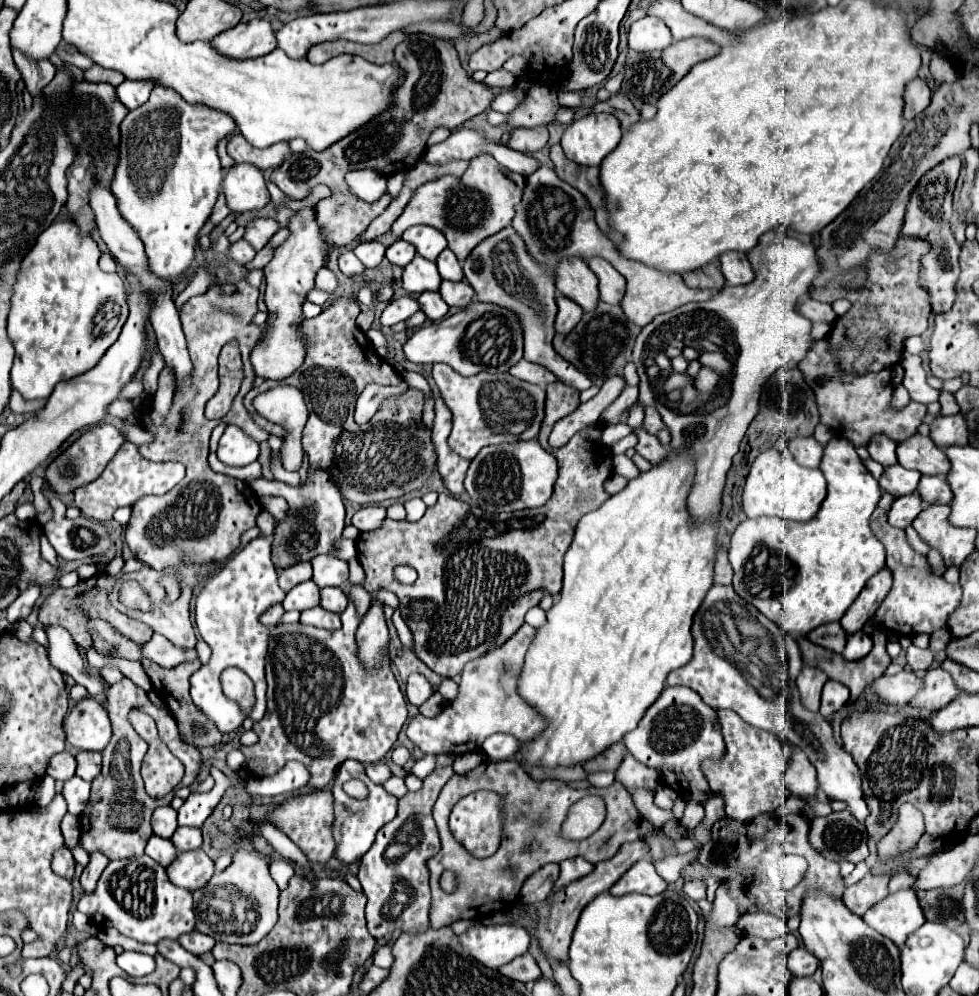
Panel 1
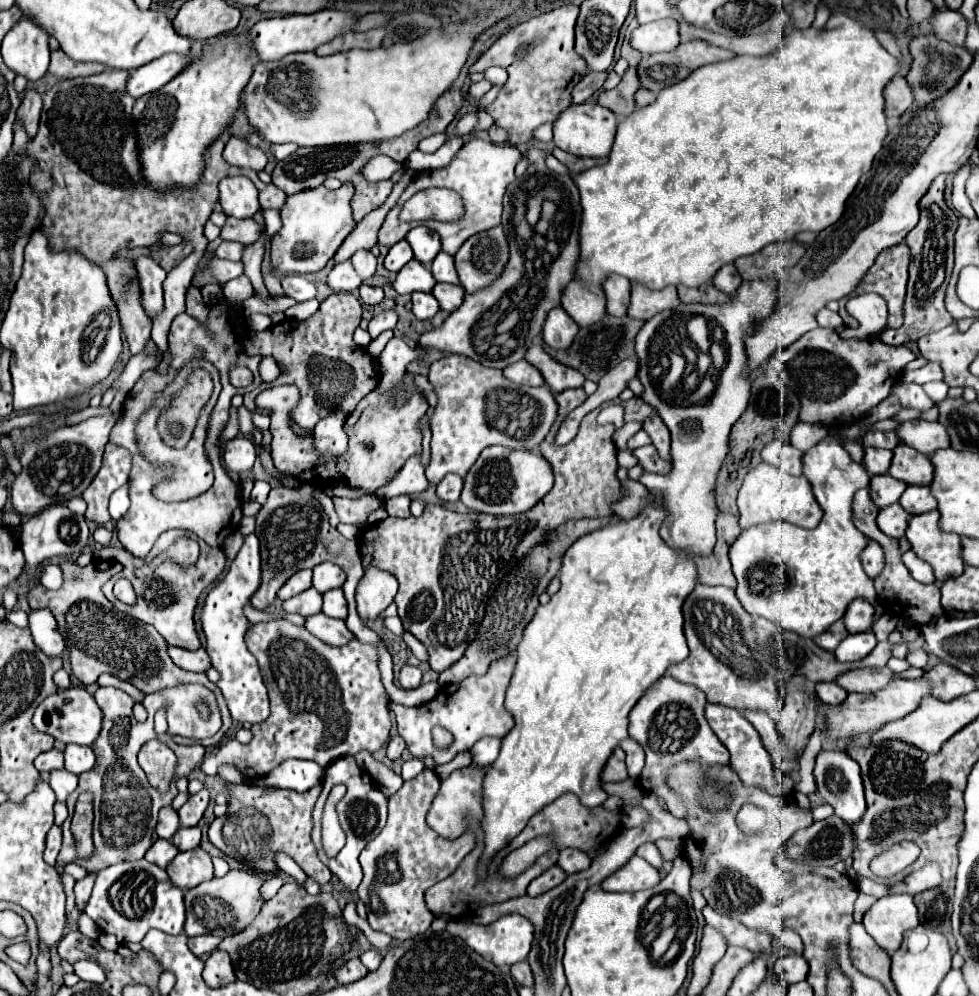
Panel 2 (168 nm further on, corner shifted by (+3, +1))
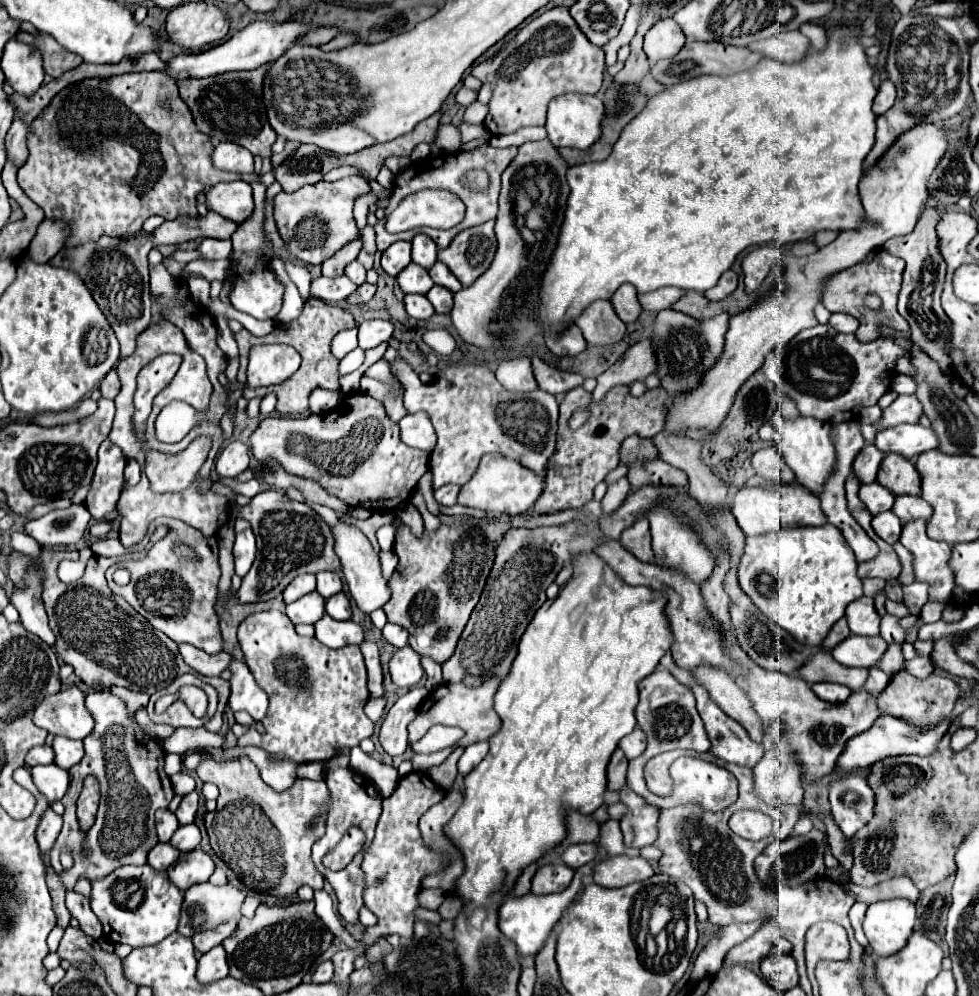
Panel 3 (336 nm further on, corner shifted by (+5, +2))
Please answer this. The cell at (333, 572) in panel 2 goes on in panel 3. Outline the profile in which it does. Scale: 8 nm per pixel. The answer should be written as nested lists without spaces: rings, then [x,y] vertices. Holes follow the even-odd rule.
[[[320,571],[320,573],[316,573],[316,579],[318,579],[316,591],[318,591],[324,599],[328,599],[328,597],[332,597],[334,593],[342,591],[342,579],[340,579],[334,571]]]

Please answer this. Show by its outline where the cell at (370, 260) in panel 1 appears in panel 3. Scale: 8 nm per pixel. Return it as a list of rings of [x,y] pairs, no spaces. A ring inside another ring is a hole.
[[[358,259],[352,261],[352,263],[348,263],[344,273],[346,273],[356,285],[362,285],[362,283],[366,281],[366,269],[364,269],[364,265],[362,265]]]

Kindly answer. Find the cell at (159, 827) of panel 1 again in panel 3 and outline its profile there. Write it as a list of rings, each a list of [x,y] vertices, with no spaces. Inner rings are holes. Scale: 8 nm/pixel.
[[[158,809],[156,813],[156,829],[158,829],[158,839],[160,841],[170,841],[174,831],[180,827],[176,815],[170,809]]]

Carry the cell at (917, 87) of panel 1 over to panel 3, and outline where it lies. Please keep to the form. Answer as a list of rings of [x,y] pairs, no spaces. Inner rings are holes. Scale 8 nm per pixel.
[[[886,79],[886,81],[882,81],[882,85],[878,89],[878,95],[874,99],[874,107],[872,109],[874,109],[876,115],[882,115],[894,105],[894,101],[896,101],[896,87],[894,87],[892,81]]]

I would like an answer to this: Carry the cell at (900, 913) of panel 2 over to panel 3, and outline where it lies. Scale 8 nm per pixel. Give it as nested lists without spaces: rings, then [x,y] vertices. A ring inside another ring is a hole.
[[[888,899],[872,903],[866,911],[864,933],[876,957],[888,957],[900,951],[914,927],[916,909],[912,901]]]

